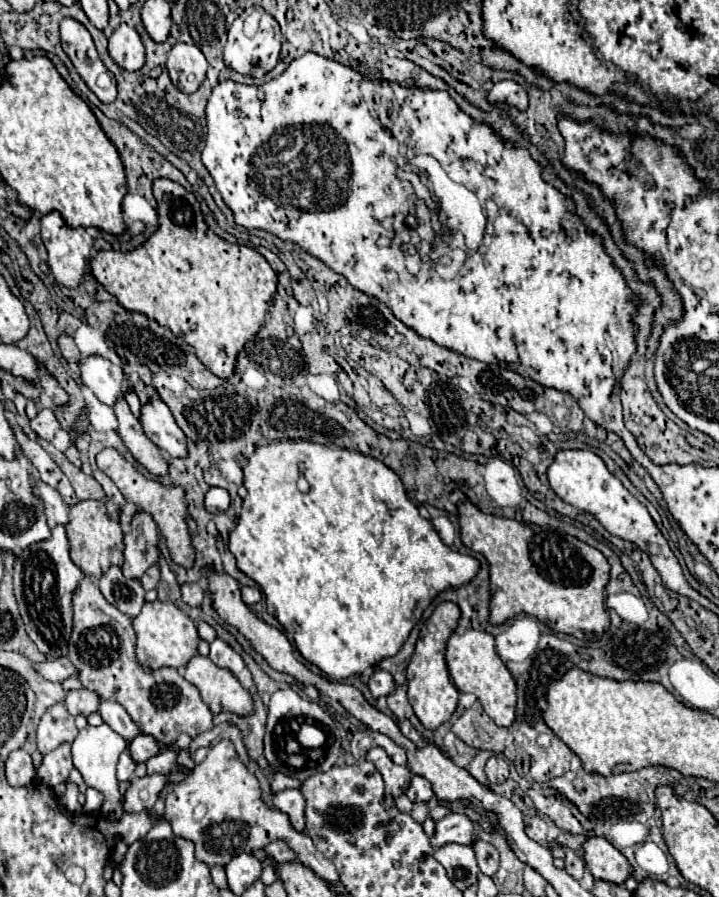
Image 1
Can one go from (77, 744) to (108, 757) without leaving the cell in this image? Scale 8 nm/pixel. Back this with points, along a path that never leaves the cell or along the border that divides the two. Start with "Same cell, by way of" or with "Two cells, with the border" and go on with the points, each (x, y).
Same cell, by way of (94, 749)

